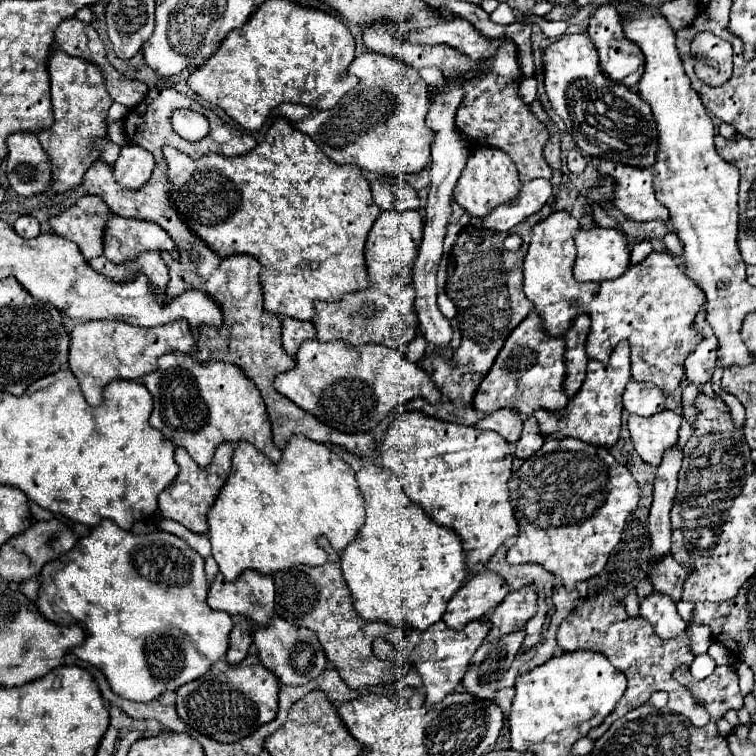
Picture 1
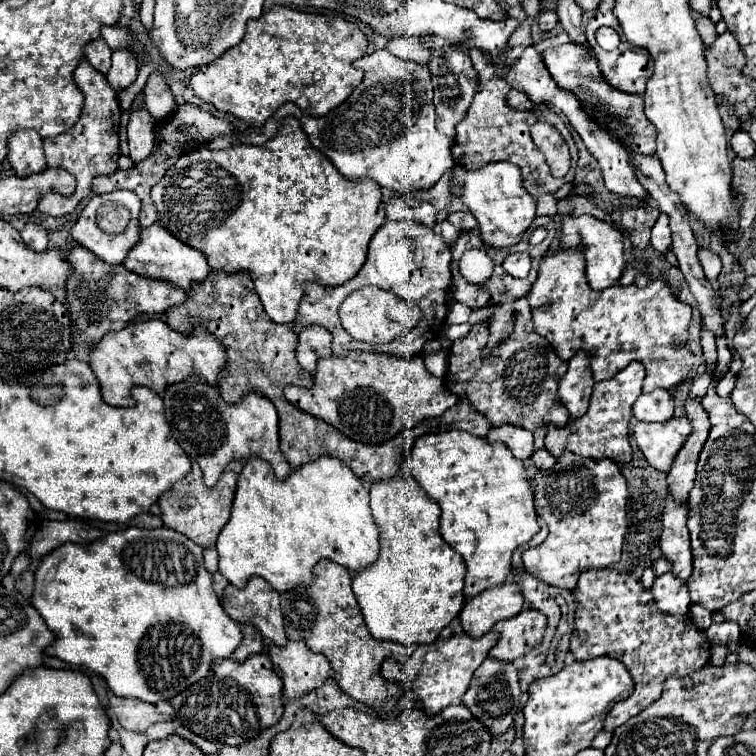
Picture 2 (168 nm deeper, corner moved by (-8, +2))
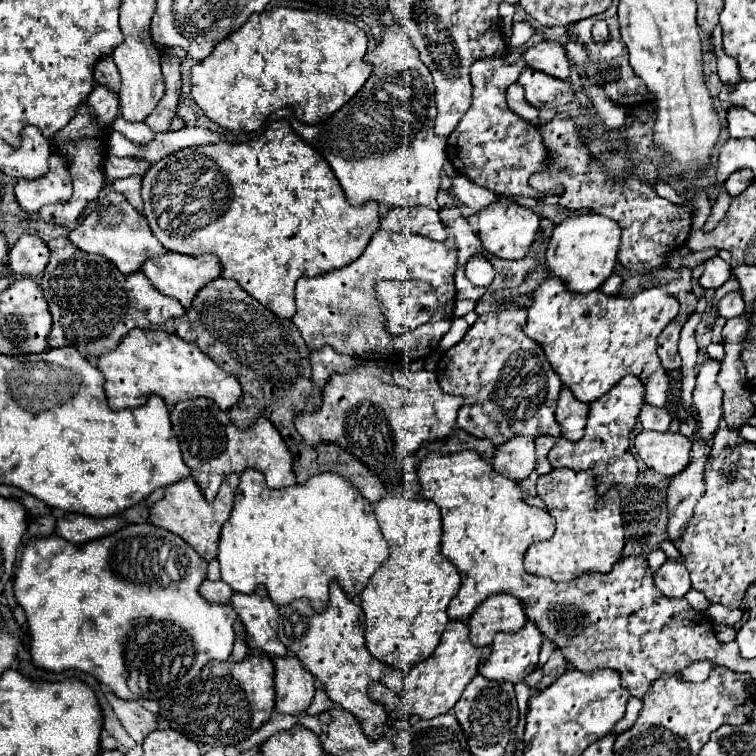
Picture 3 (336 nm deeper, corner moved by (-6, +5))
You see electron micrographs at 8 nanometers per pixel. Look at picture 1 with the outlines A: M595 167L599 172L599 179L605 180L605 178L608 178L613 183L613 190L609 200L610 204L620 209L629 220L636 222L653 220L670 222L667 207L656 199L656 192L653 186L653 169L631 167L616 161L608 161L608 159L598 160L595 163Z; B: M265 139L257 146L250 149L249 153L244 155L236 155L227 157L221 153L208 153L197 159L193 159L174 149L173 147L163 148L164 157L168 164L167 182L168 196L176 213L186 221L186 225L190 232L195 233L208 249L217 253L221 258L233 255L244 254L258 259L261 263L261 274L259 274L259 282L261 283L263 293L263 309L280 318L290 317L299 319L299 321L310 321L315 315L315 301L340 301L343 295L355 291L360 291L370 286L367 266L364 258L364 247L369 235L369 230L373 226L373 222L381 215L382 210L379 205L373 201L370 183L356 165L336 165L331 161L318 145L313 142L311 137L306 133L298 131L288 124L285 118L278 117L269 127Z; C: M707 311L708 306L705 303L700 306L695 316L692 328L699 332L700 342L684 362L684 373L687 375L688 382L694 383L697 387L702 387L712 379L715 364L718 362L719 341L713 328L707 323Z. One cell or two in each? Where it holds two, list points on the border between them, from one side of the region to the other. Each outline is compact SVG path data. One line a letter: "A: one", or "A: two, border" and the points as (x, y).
A: one
B: one
C: one

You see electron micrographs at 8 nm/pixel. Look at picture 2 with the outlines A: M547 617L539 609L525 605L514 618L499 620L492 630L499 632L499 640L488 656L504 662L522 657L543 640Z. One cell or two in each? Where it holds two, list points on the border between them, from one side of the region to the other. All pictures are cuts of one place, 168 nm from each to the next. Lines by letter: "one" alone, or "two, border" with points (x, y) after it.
A: one

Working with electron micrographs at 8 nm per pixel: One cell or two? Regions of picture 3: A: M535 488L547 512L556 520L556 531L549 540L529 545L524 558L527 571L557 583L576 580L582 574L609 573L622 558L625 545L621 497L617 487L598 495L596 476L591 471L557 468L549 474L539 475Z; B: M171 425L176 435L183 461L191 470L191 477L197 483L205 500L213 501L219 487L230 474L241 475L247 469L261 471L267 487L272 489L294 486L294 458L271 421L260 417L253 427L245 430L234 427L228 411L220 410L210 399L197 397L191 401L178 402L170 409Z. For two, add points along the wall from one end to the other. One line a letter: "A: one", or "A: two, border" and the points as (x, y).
A: one
B: one

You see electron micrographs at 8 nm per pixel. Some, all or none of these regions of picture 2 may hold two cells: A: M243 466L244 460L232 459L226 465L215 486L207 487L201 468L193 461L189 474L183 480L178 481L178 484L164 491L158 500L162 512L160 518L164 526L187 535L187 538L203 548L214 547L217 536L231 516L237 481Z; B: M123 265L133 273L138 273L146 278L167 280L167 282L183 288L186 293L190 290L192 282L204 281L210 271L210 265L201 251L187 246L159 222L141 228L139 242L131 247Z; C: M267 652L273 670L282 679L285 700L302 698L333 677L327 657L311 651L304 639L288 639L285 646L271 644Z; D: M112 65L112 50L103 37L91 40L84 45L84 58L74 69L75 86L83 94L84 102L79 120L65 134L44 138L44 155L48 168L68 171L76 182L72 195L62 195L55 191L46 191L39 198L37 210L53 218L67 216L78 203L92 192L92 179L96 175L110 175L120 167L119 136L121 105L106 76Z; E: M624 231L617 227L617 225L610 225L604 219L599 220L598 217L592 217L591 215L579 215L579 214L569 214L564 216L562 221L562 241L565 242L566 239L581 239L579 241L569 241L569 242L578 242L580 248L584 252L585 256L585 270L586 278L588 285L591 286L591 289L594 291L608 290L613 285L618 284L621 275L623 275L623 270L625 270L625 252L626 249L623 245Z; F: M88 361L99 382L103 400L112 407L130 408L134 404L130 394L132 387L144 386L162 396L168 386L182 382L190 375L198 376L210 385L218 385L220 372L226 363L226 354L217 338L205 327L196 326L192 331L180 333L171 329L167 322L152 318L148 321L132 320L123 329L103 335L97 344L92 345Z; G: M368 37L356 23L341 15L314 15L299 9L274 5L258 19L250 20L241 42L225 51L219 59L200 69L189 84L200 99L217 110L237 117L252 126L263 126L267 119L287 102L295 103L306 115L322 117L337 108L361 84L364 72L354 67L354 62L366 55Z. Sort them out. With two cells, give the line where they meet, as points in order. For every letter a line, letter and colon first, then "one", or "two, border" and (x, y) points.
A: one
B: one
C: one
D: two, border (83, 58), (94, 68), (105, 76)
E: one
F: one
G: one

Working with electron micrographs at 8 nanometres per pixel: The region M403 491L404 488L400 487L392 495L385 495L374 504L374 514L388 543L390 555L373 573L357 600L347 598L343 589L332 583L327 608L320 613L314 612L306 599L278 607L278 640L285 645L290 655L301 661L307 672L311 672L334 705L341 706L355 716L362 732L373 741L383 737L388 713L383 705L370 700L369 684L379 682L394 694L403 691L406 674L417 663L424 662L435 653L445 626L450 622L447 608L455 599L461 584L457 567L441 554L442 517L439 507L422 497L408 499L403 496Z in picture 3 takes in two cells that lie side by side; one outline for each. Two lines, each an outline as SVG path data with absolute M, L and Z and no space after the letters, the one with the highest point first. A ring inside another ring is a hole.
M404 488L396 489L392 495L374 504L374 514L385 541L390 549L389 558L373 573L357 601L364 614L367 650L373 658L408 674L417 663L424 662L435 653L449 617L447 608L455 599L461 584L457 567L441 554L442 517L439 507L422 497L408 499L403 496Z
M332 583L327 608L320 613L314 612L309 601L300 599L278 607L278 614L278 640L288 653L296 656L305 670L311 672L334 705L355 716L369 740L381 739L387 728L388 713L383 705L370 700L369 684L379 682L394 694L399 694L403 691L406 675L399 669L379 663L367 650L364 614L358 601L347 598L343 589Z

